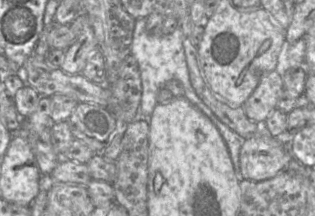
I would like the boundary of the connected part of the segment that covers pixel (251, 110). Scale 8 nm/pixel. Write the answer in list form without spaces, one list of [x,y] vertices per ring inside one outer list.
[[[276,70],[264,74],[242,105],[247,117],[254,122],[264,123],[276,109],[283,87],[283,77]]]

